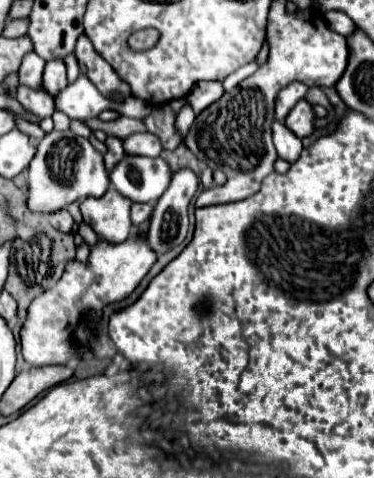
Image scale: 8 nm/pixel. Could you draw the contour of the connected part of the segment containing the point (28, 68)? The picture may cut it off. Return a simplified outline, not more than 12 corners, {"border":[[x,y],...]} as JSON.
{"border":[[27,55],[17,71],[19,85],[41,87],[45,61]]}

